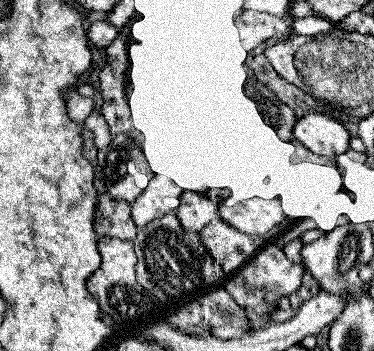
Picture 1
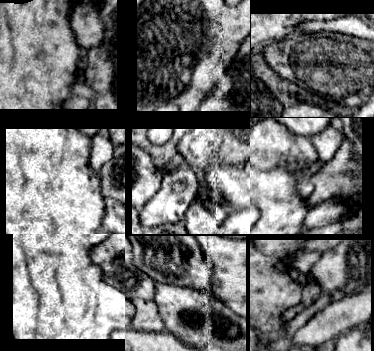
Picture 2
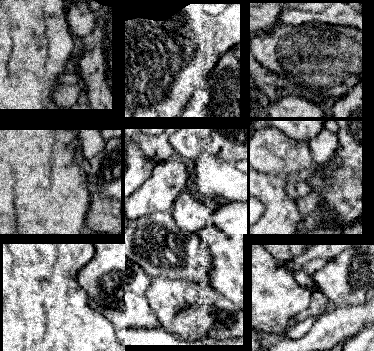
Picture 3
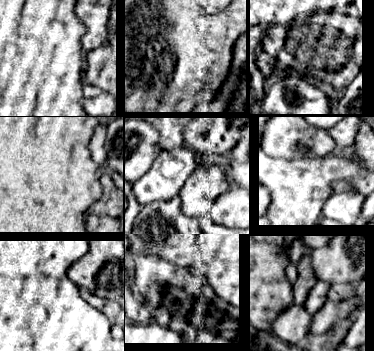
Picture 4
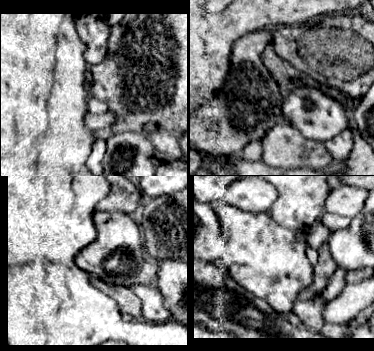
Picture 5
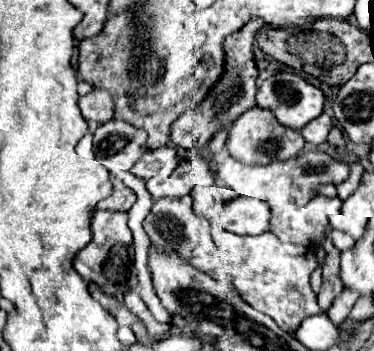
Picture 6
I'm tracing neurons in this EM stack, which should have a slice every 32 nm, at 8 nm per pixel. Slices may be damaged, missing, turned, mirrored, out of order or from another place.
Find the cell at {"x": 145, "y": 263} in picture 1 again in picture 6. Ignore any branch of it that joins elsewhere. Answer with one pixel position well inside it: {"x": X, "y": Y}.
{"x": 175, "y": 225}

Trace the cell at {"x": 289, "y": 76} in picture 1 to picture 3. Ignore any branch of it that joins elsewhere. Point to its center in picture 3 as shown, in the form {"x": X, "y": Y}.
{"x": 264, "y": 48}

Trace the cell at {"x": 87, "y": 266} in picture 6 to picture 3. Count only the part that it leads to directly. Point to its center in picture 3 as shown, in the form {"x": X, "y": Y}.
{"x": 110, "y": 279}

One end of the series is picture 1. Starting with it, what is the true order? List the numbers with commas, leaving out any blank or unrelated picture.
1, 3, 2, 5, 4, 6

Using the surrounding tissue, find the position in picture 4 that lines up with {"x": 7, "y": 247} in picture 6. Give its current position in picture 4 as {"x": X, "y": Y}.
{"x": 3, "y": 254}

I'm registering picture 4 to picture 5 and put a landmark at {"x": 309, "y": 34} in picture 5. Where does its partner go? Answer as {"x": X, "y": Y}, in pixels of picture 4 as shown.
{"x": 293, "y": 30}

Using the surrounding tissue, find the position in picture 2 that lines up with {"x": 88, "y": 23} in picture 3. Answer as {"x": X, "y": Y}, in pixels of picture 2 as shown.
{"x": 95, "y": 32}

